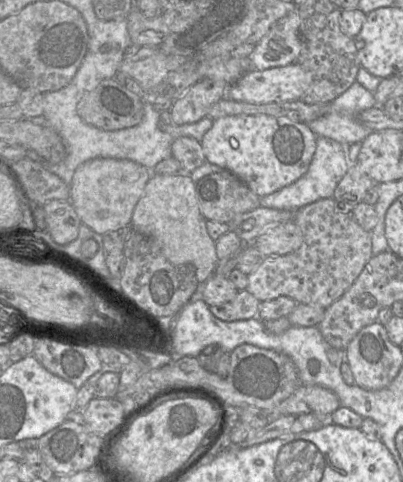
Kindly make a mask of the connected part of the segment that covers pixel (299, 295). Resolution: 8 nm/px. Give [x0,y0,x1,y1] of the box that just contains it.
[246,198,373,308]

